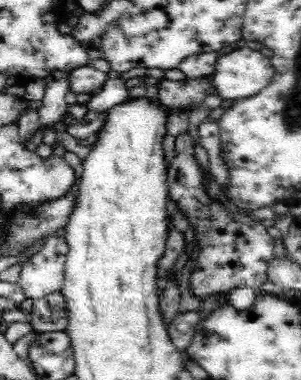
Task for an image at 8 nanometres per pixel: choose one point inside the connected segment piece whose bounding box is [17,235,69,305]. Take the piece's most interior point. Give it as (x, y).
(43, 273)

